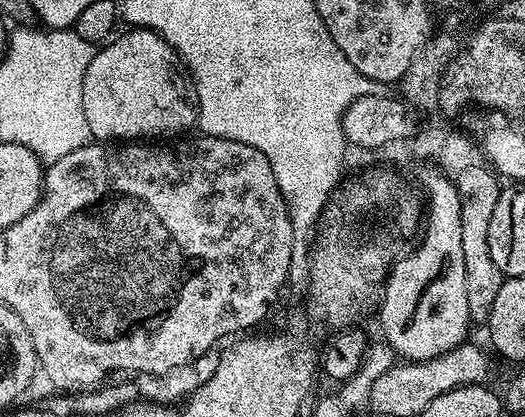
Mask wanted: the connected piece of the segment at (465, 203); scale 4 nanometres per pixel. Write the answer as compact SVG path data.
M485 163L482 164L470 164L467 168L460 169L458 176L456 175L458 193L460 194L460 230L462 231L462 249L464 250L464 270L468 282L468 310L475 321L485 321L489 317L492 302L496 302L496 294L504 279L496 262L492 262L492 254L488 250L488 226L492 226L492 210L496 210L496 202L500 198L503 185L500 183L498 173Z

